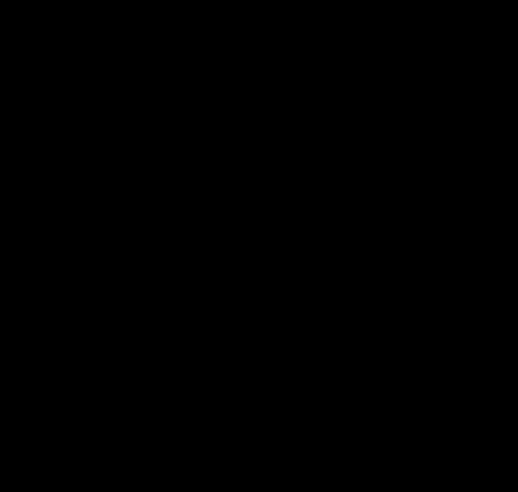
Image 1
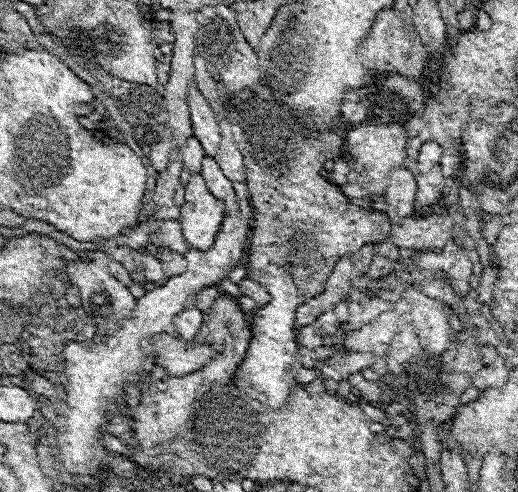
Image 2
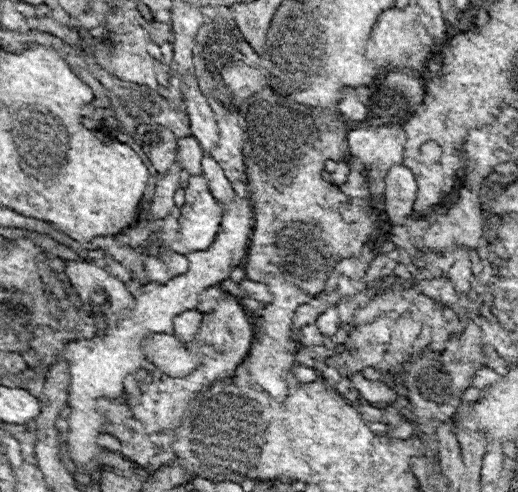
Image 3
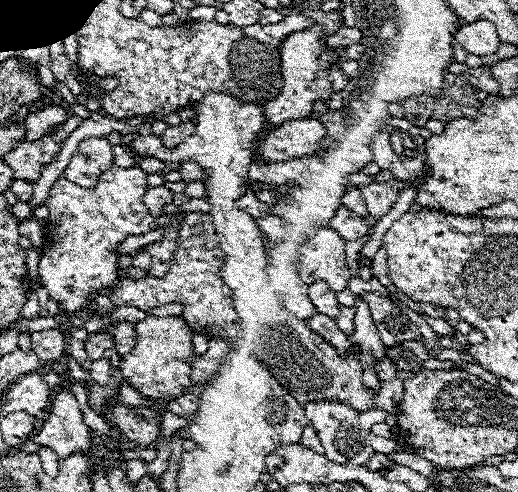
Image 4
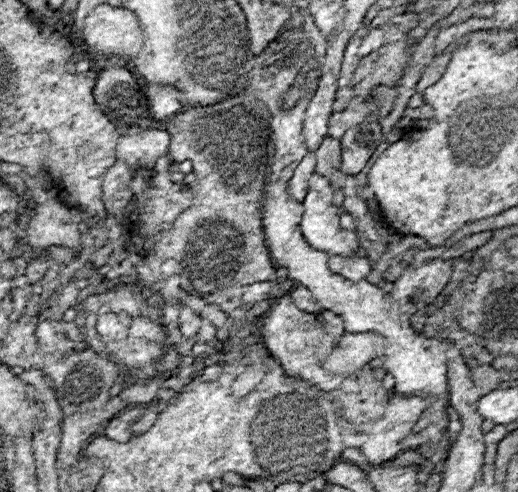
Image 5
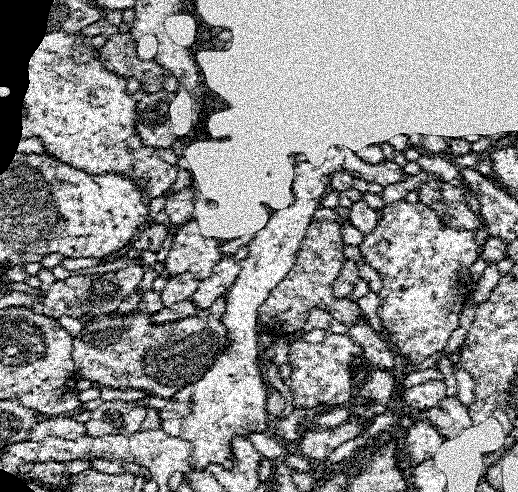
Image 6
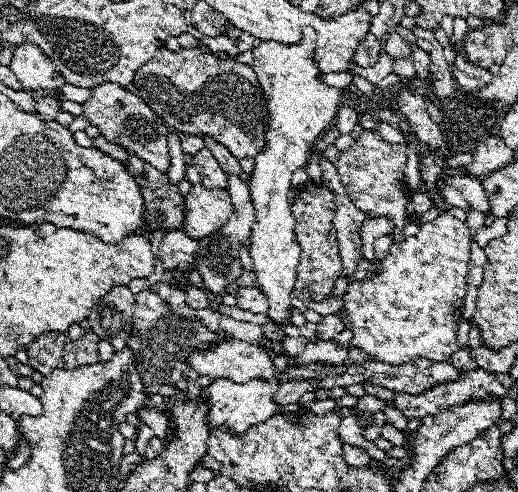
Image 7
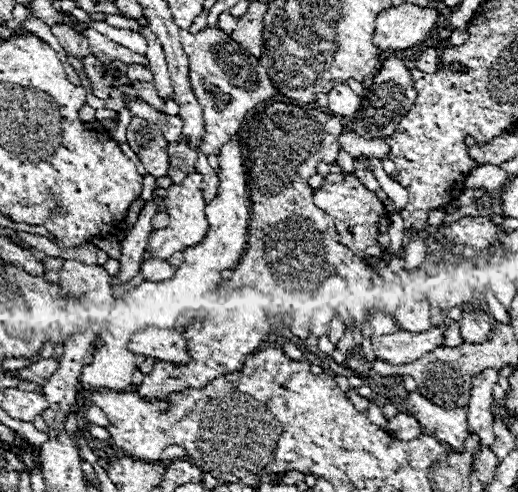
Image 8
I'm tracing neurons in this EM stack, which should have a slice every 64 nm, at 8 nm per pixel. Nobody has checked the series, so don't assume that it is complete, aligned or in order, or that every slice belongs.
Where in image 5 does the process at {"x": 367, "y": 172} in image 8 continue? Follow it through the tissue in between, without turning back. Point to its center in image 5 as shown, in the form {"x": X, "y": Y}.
{"x": 141, "y": 182}

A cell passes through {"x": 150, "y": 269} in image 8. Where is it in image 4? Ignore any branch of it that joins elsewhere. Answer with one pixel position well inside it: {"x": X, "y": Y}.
{"x": 378, "y": 197}

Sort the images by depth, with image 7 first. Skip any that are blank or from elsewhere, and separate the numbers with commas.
7, 6, 4, 2, 3, 5, 8

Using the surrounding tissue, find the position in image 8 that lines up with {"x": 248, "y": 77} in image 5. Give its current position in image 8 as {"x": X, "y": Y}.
{"x": 260, "y": 78}

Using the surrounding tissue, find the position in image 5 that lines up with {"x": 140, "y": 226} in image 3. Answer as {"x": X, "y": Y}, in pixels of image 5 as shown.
{"x": 377, "y": 226}

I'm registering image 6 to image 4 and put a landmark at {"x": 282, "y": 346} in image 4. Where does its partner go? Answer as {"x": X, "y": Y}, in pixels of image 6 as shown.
{"x": 206, "y": 345}

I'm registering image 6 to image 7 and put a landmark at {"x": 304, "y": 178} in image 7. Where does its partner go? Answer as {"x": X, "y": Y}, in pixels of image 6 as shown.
{"x": 265, "y": 327}

